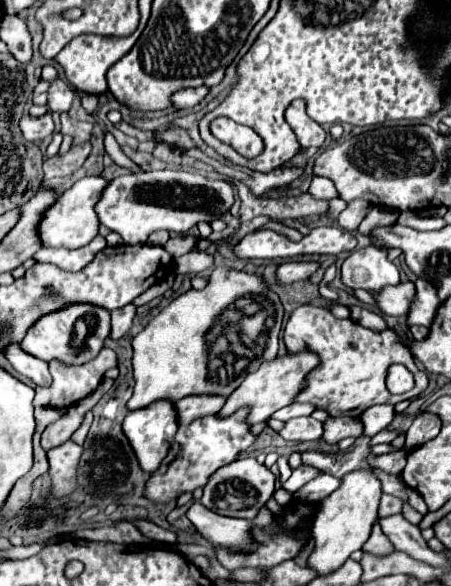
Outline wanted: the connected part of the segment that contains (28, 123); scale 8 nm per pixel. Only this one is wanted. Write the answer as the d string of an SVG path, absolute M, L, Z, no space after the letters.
M22 115L20 119L20 129L26 141L40 141L54 131L54 121L50 115L42 117L32 117L32 115Z

